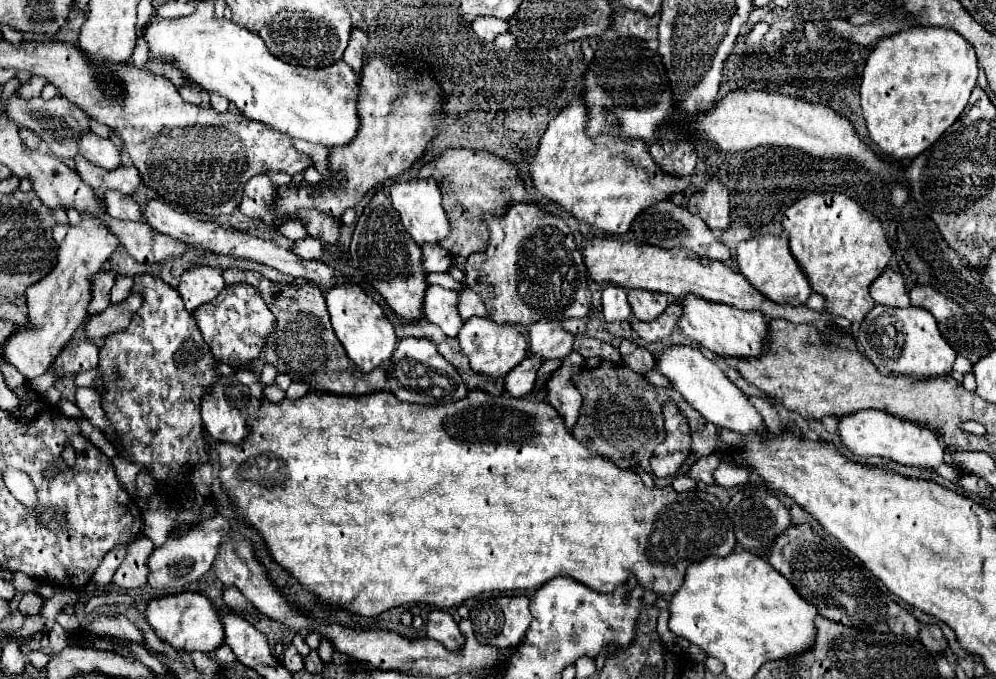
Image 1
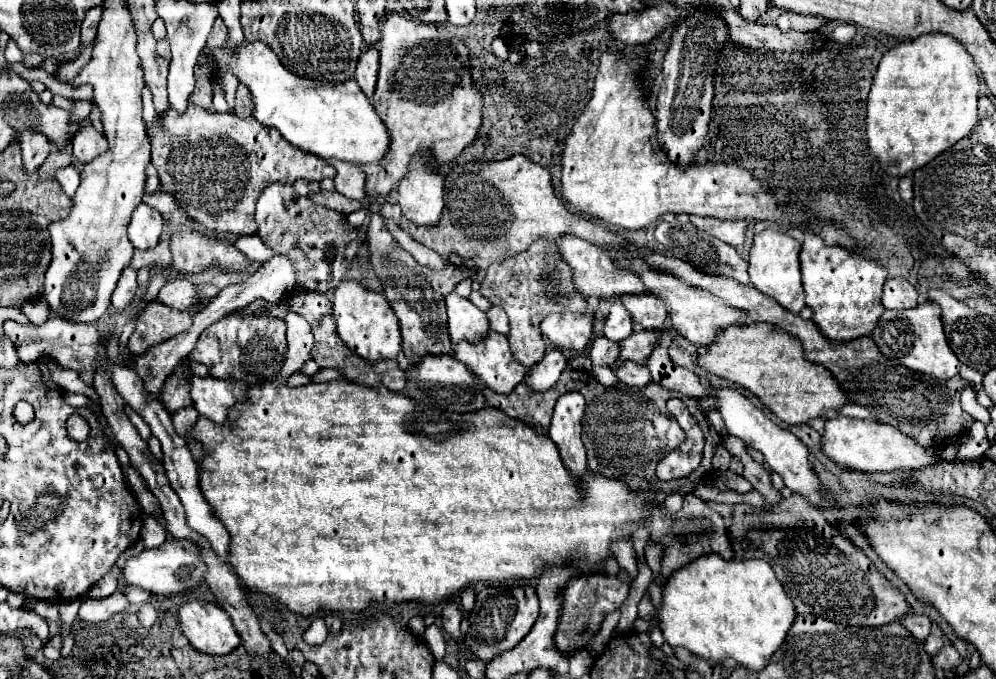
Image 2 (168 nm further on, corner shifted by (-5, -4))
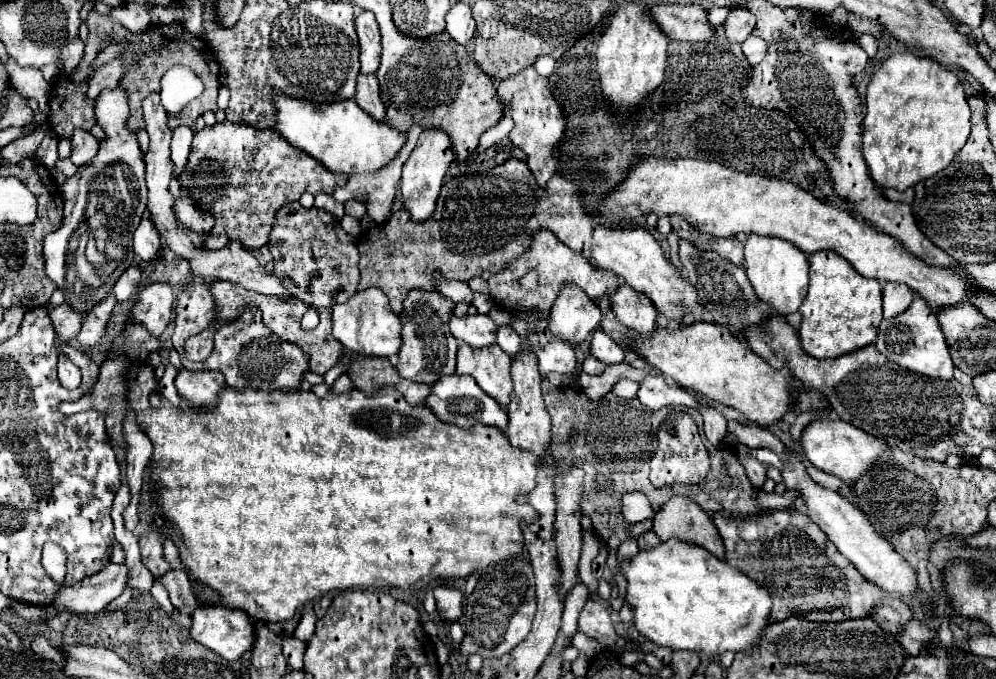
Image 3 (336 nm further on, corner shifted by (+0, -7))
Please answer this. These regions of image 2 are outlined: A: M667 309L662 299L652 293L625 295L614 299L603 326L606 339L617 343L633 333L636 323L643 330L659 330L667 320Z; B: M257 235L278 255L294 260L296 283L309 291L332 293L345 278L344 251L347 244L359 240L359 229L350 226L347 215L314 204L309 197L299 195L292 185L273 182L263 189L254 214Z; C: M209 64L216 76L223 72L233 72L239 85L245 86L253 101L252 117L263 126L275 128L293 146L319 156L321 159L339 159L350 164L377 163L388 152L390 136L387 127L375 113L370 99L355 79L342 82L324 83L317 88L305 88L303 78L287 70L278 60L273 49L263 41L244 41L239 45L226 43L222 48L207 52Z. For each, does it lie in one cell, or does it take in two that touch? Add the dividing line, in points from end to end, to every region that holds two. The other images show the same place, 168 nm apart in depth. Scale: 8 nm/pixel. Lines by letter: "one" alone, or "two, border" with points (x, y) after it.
A: two, border (619, 297), (626, 310), (633, 323)
B: one
C: one

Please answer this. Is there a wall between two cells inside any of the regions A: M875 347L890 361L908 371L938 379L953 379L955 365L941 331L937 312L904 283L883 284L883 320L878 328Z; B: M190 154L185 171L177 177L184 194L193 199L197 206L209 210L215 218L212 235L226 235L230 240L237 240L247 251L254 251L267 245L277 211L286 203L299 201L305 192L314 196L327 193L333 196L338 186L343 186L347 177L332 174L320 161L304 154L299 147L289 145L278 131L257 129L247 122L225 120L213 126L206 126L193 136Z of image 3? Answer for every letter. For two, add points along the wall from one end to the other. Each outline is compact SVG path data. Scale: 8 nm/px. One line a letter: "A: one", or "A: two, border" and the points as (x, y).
A: two, border (916, 295), (902, 312), (891, 318), (883, 319)
B: one

